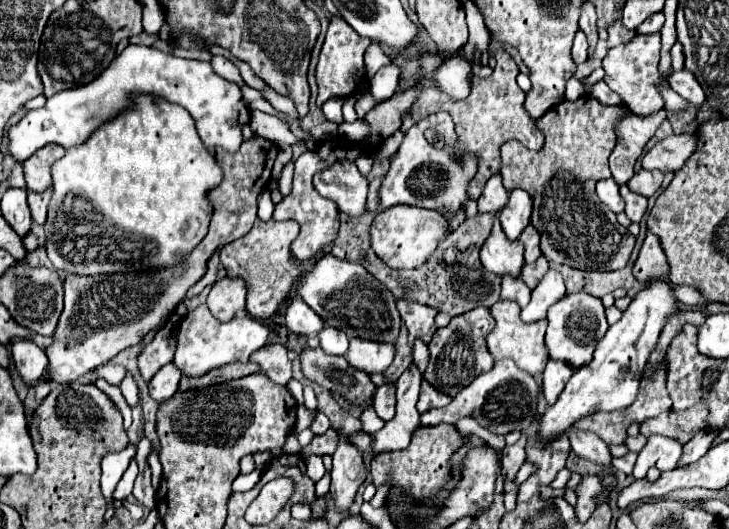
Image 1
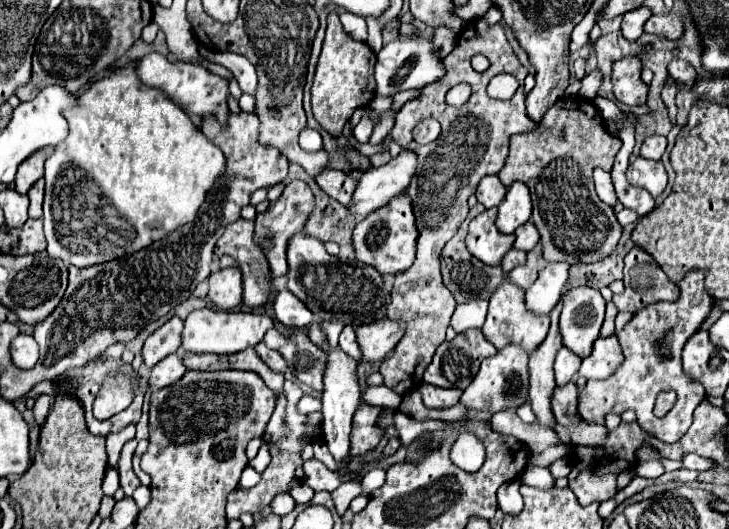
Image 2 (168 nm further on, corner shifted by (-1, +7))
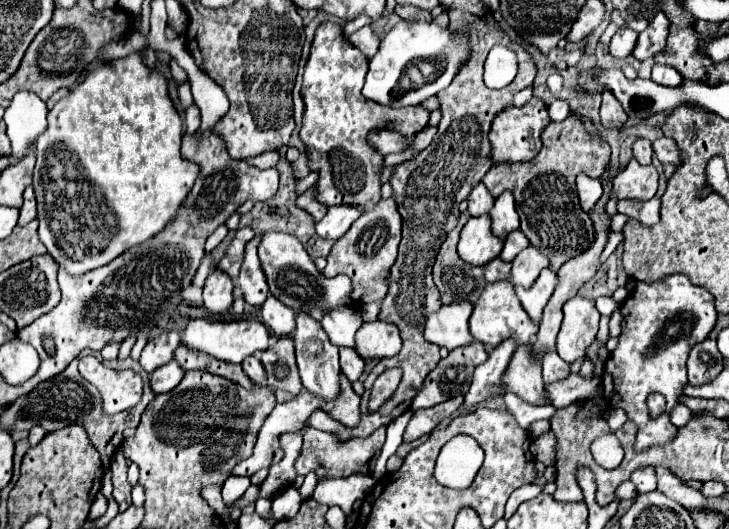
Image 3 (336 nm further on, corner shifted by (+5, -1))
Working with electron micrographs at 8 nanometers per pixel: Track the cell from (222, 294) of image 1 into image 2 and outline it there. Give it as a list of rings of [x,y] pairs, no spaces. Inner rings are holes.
[[[220,268],[208,278],[208,298],[220,310],[232,310],[242,302],[242,276],[238,268]]]

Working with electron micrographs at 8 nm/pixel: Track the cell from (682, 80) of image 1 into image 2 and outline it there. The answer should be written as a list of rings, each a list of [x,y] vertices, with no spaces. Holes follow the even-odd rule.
[[[680,58],[670,60],[670,64],[668,64],[668,74],[670,74],[674,80],[684,82],[684,84],[692,84],[694,78],[696,78],[696,70],[694,70],[686,60],[680,60]]]

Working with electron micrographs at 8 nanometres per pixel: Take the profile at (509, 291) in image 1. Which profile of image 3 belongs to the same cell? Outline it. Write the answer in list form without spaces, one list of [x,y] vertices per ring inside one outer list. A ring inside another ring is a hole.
[[[528,246],[512,260],[512,278],[510,280],[516,286],[528,288],[534,284],[534,280],[538,278],[542,268],[548,268],[548,258],[542,256],[536,248]]]

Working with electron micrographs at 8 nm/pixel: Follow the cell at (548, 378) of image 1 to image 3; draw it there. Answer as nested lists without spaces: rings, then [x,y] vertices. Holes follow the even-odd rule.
[[[548,352],[548,356],[542,360],[542,376],[546,384],[566,380],[570,376],[570,364],[564,362],[556,352]]]

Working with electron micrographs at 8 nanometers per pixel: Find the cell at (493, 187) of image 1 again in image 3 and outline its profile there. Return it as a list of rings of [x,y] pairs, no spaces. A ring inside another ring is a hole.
[[[480,182],[468,196],[468,212],[472,216],[482,216],[482,214],[488,214],[494,206],[494,198],[490,196],[488,188]]]

